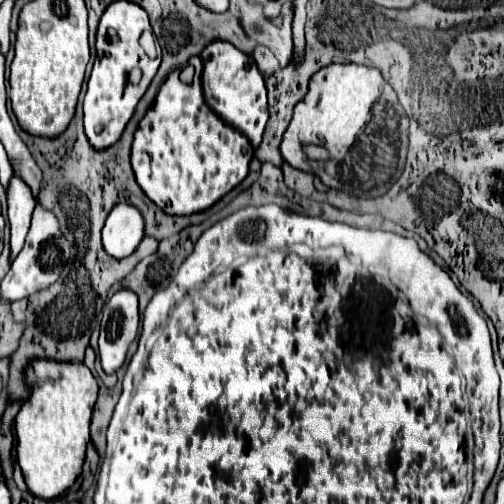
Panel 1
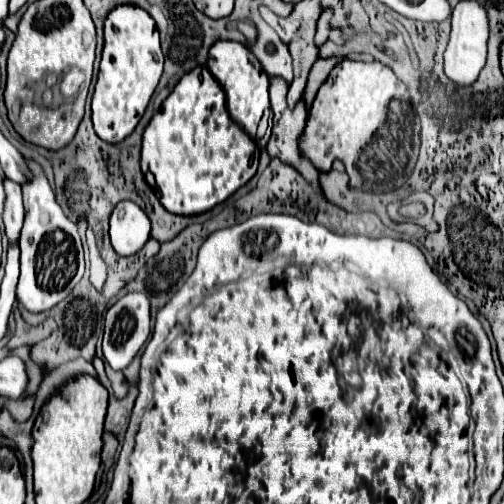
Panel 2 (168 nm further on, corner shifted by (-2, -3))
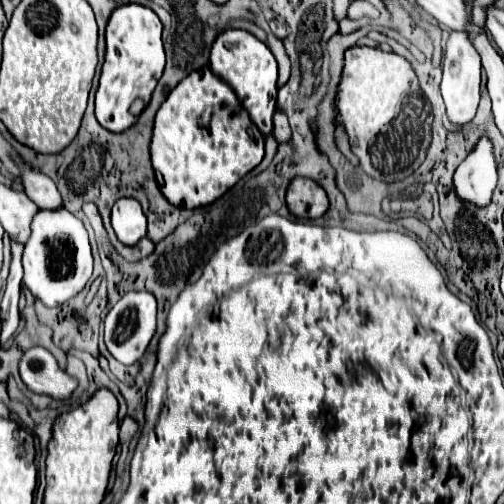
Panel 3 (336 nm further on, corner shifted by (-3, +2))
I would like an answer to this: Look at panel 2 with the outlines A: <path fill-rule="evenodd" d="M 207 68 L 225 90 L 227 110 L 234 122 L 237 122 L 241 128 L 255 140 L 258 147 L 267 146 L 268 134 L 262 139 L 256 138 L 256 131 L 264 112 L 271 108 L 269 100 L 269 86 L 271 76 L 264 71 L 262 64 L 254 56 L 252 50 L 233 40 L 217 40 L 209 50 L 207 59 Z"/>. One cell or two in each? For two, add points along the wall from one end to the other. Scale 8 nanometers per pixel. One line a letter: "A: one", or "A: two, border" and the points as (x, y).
A: one

